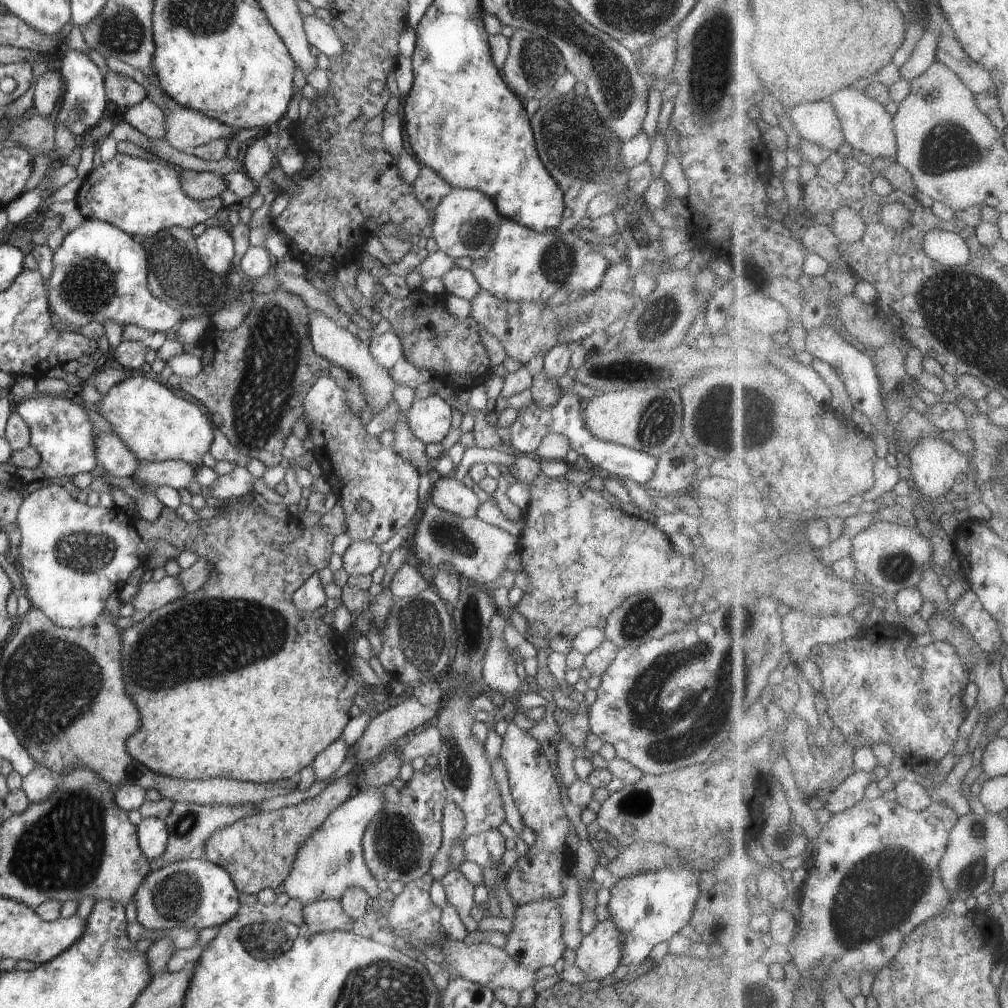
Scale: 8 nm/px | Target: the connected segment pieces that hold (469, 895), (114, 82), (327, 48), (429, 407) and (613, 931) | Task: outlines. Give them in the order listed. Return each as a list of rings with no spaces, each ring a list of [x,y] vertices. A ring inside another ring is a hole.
[[[449,870],[442,878],[441,884],[447,894],[447,902],[456,908],[462,924],[468,932],[480,930],[478,922],[470,916],[470,910],[474,908],[474,887],[459,870]]]
[[[108,70],[105,79],[105,89],[108,98],[120,108],[130,108],[140,104],[146,98],[144,86],[138,84],[134,78]]]
[[[315,14],[304,16],[304,34],[312,46],[328,57],[344,53],[342,40],[338,40],[332,27]]]
[[[438,395],[414,399],[403,413],[409,429],[424,444],[442,442],[450,430],[452,407]]]
[[[609,917],[582,937],[574,965],[584,972],[586,980],[601,982],[620,966],[621,958],[622,932]]]

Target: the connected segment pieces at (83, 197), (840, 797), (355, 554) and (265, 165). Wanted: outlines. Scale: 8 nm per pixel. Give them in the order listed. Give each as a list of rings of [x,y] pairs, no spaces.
[[[117,152],[83,178],[74,200],[87,219],[110,223],[137,240],[153,237],[172,226],[191,230],[215,216],[223,204],[220,197],[199,201],[184,194],[178,169],[162,159],[133,158]]]
[[[857,772],[854,776],[850,776],[842,786],[838,786],[834,793],[830,794],[826,804],[832,816],[846,812],[862,802],[866,798],[866,792],[872,780],[874,780],[872,772]]]
[[[368,540],[352,541],[342,555],[342,568],[350,576],[372,574],[380,564],[381,554],[379,544],[368,542]]]
[[[264,138],[254,139],[243,146],[240,158],[242,170],[254,182],[254,188],[258,189],[262,178],[267,176],[270,168],[272,168],[272,162],[275,160],[272,148],[268,146]]]

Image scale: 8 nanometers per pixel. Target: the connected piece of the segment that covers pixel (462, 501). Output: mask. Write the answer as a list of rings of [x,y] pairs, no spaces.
[[[452,475],[436,476],[431,485],[428,502],[462,518],[476,517],[481,503],[471,488],[454,480]]]

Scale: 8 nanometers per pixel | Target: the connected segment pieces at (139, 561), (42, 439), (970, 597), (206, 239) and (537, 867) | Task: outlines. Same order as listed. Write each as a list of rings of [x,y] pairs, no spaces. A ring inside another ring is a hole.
[[[58,485],[41,487],[27,494],[16,522],[21,536],[17,568],[27,587],[27,598],[32,608],[42,610],[56,626],[64,628],[82,628],[94,624],[94,620],[104,612],[106,600],[121,592],[130,574],[136,568],[145,566],[152,552],[152,548],[136,532],[134,518],[128,511],[116,506],[106,508],[80,503]]]
[[[35,393],[28,400],[21,400],[16,412],[30,426],[30,445],[40,454],[40,480],[61,476],[76,476],[80,472],[90,472],[96,466],[94,456],[94,434],[96,429],[88,412],[75,396],[56,398],[52,394]]]
[[[971,588],[958,600],[957,618],[969,628],[985,652],[998,652],[1004,646],[1001,623],[984,606],[978,593]]]
[[[208,227],[196,237],[197,253],[202,264],[214,274],[225,274],[235,255],[234,240],[222,227]]]
[[[506,708],[504,720],[507,729],[499,755],[506,766],[509,790],[522,817],[522,824],[533,830],[537,838],[526,855],[513,865],[506,878],[507,890],[514,906],[538,900],[557,900],[566,894],[562,884],[562,874],[565,874],[563,852],[573,825],[560,802],[560,781],[552,773],[555,765],[544,755],[540,742],[513,721],[520,711],[518,708]]]

